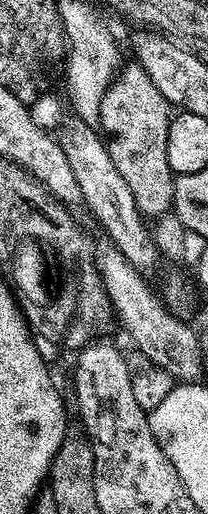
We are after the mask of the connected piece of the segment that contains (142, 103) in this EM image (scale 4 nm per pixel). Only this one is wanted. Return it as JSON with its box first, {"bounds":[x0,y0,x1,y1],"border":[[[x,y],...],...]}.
{"bounds":[98,61,177,220],"border":[[[138,61],[124,65],[111,80],[99,105],[98,129],[105,135],[107,151],[117,172],[129,184],[135,207],[147,220],[156,220],[168,213],[174,204],[177,175],[169,168],[167,137],[173,117],[170,102],[157,92],[157,84],[149,80],[145,68]]]}

